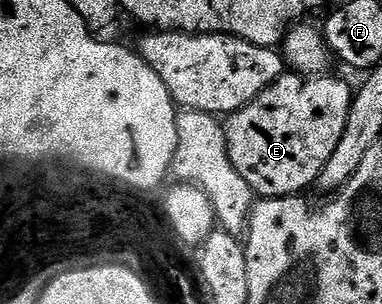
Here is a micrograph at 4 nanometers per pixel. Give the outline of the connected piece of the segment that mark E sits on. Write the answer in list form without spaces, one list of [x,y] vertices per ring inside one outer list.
[[[285,72],[273,85],[266,87],[262,95],[227,118],[224,134],[228,154],[238,175],[250,183],[253,194],[261,198],[294,197],[319,182],[322,167],[326,167],[326,159],[334,155],[334,147],[338,147],[338,139],[342,139],[342,131],[346,131],[346,119],[350,115],[354,96],[353,86],[348,86],[340,77],[328,76]]]

